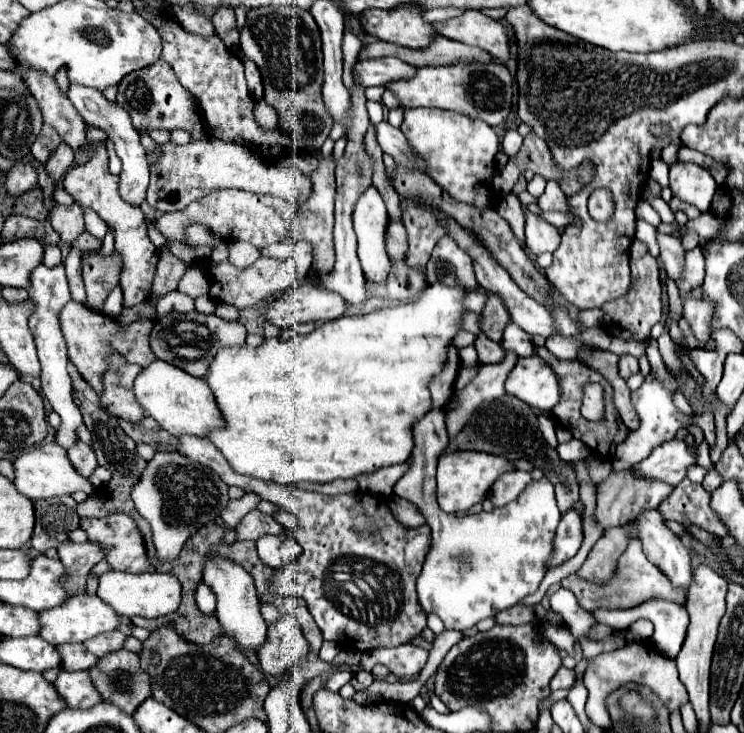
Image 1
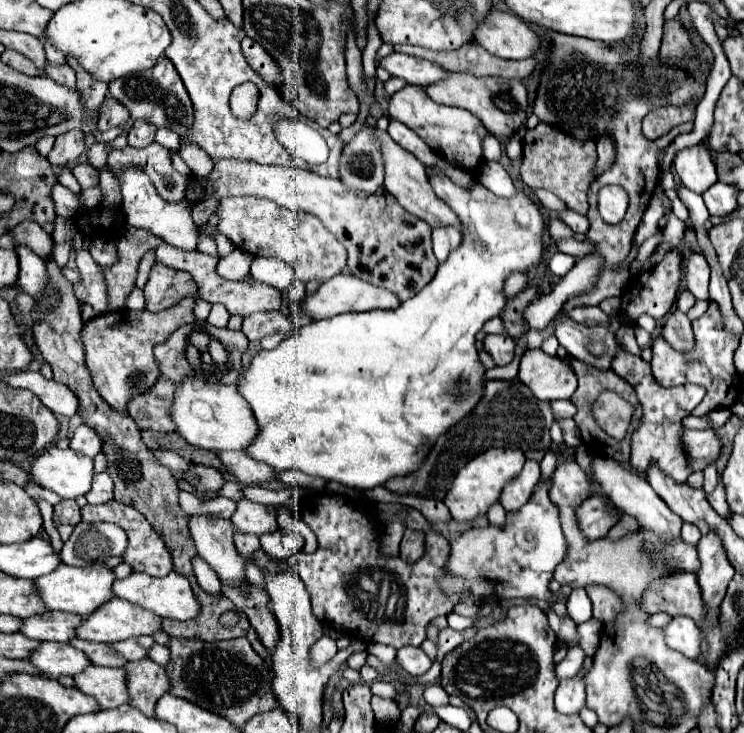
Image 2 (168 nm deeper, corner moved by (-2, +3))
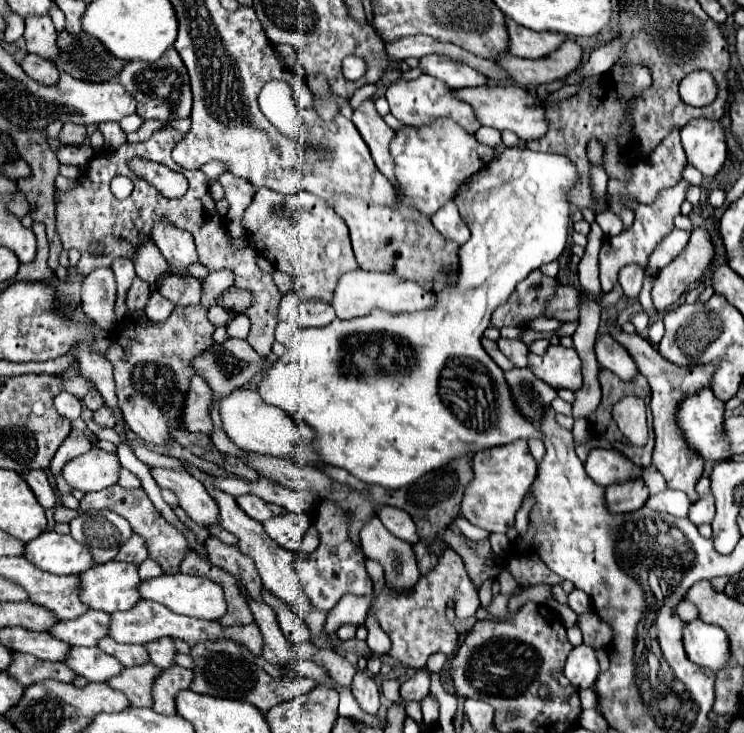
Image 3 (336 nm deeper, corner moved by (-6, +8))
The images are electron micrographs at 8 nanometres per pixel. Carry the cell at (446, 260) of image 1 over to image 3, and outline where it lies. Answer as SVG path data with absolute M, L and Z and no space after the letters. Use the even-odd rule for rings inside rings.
M448 201L436 215L430 217L432 225L438 229L438 233L448 239L454 241L456 245L464 245L470 239L470 231L466 227L466 223L460 219L458 209L454 205L454 201Z

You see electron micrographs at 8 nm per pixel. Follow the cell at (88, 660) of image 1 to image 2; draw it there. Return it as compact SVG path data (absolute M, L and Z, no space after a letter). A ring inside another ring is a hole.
M74 638L70 644L82 650L84 654L88 654L88 658L92 658L96 666L126 666L128 664L128 660L124 660L124 656L120 656L110 644L98 644L98 642L88 642L80 638Z

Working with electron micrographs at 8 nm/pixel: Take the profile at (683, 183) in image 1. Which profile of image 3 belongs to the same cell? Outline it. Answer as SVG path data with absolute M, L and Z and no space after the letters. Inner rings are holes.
M694 119L682 127L682 147L688 165L696 167L704 177L714 177L726 163L726 137L720 121Z

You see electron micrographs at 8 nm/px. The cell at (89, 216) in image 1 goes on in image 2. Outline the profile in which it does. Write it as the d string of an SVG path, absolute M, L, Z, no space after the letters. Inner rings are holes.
M64 166L64 168L60 168L60 174L58 174L58 182L60 184L64 184L66 188L70 188L72 192L76 192L76 194L80 194L80 184L76 182L76 178L74 178L74 174L72 174L72 168L70 166Z

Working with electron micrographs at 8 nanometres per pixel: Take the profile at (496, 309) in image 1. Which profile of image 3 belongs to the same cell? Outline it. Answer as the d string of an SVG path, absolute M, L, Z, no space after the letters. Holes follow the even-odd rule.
M558 283L550 301L546 301L546 317L558 319L562 323L578 319L578 305L580 305L580 291L574 287Z

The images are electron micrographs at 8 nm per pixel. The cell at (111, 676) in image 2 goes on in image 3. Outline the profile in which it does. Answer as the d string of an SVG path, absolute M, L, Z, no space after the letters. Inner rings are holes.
M152 663L124 667L122 673L110 677L108 685L116 691L122 691L132 707L150 707L152 705L152 683L160 675L160 669Z

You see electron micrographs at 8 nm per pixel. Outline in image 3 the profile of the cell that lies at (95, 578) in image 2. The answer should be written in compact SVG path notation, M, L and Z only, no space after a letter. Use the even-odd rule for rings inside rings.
M108 561L90 567L88 571L80 573L80 601L88 605L90 609L98 609L104 613L114 613L114 611L126 611L136 605L140 599L136 585L140 583L138 577L138 567L132 563L122 563L122 561Z

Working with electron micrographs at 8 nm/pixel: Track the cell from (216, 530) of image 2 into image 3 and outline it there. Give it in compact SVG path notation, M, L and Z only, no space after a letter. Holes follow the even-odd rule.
M152 469L152 477L162 489L172 489L178 499L180 507L188 513L188 517L202 529L210 529L220 525L218 519L218 505L204 489L204 485L192 477L188 471L172 471L172 469Z

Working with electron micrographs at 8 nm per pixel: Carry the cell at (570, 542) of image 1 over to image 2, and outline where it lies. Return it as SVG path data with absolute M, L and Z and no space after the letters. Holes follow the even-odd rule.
M594 494L580 504L578 522L586 538L596 540L596 538L604 538L610 532L610 528L618 522L618 514L616 508L612 508L606 502L604 496Z

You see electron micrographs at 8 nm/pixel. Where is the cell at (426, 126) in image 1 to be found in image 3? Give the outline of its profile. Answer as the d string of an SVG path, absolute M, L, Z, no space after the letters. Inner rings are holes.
M420 75L418 79L392 83L386 91L386 99L390 103L390 113L400 119L404 125L428 125L434 119L452 119L458 125L462 125L468 133L476 133L480 129L480 123L472 111L472 107L452 95L452 89L448 89L444 83L438 83L438 79L430 75Z

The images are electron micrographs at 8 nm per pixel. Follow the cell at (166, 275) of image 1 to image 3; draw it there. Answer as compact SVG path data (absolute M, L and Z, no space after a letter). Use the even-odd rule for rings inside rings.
M166 275L158 285L158 293L166 297L172 305L196 305L202 299L202 283L196 277L176 277Z

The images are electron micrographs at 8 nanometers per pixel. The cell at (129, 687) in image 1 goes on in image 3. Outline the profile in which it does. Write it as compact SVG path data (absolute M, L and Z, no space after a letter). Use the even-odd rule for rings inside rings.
M172 665L160 673L156 685L152 685L152 709L162 715L174 715L174 695L188 689L192 681L192 671L180 665Z

